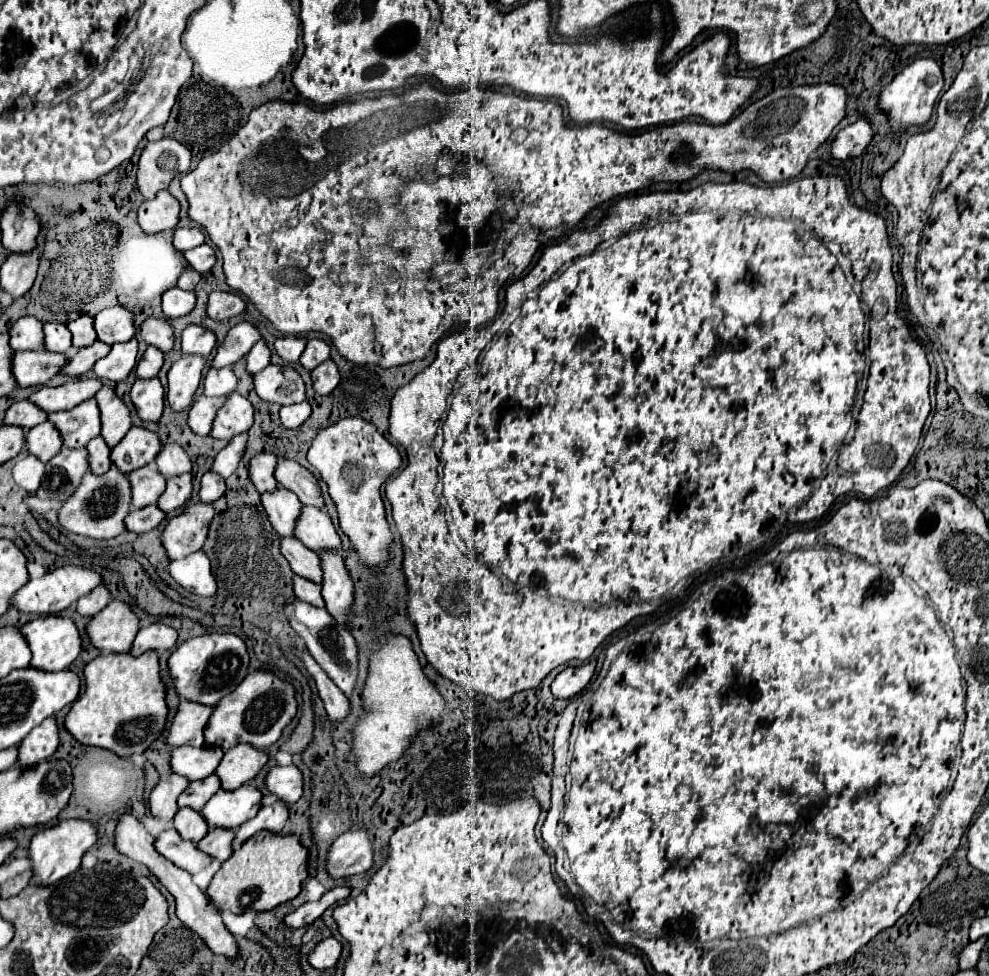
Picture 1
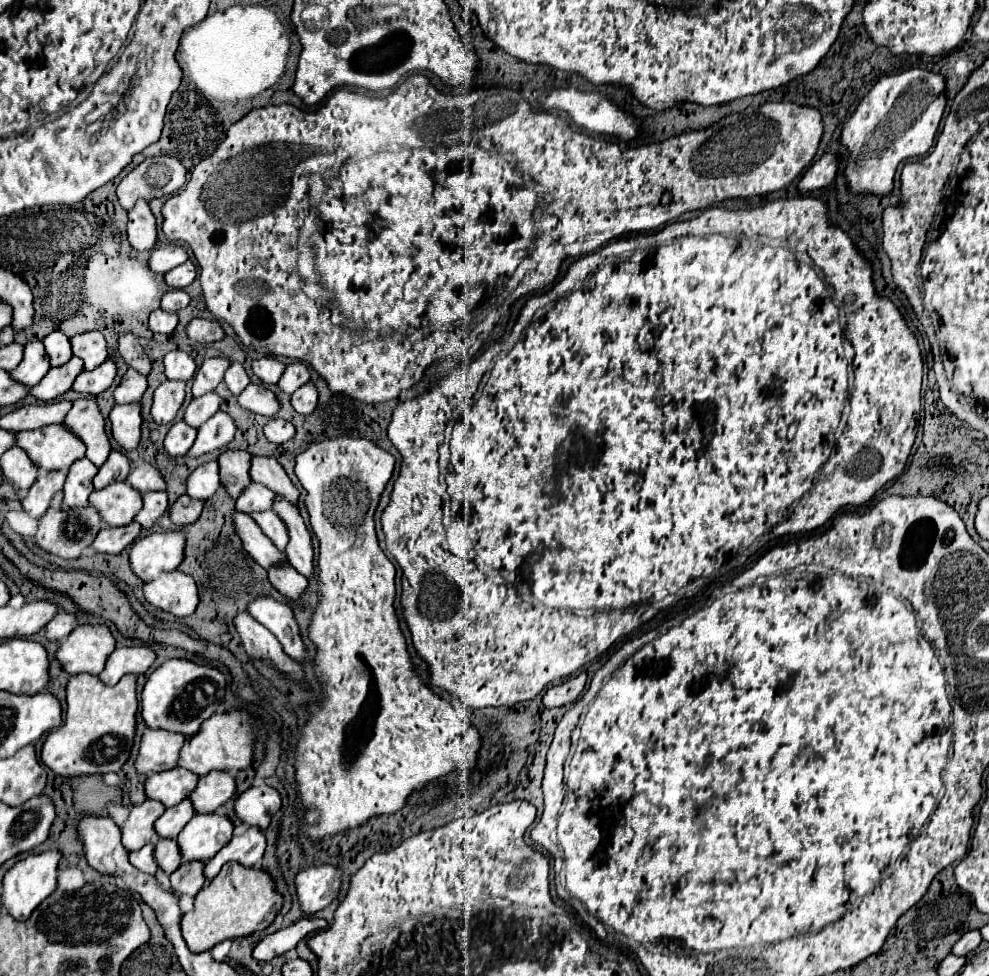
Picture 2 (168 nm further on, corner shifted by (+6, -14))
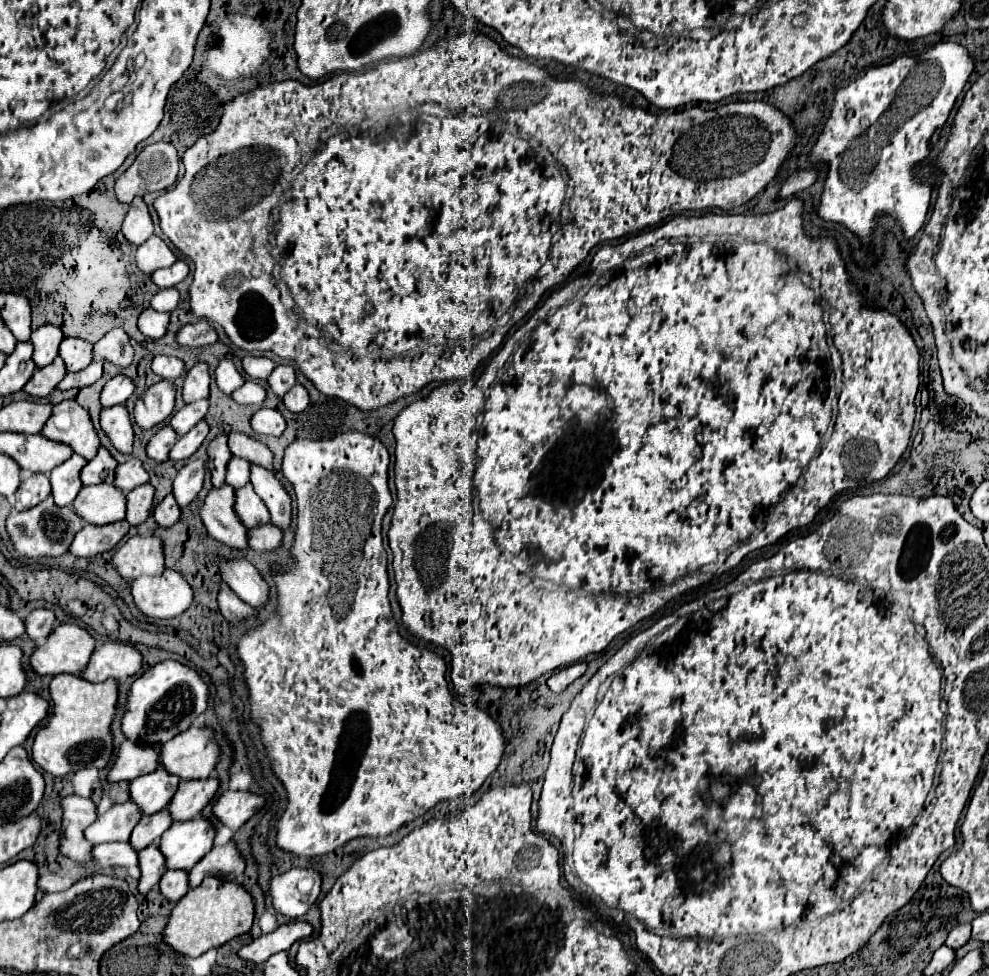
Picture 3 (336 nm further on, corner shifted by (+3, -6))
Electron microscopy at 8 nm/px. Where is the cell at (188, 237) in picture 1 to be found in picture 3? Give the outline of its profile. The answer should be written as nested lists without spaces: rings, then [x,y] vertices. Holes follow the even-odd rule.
[[[150,236],[144,244],[138,246],[138,252],[136,252],[136,266],[144,274],[152,274],[154,270],[168,268],[176,260],[178,260],[176,254],[158,236]]]

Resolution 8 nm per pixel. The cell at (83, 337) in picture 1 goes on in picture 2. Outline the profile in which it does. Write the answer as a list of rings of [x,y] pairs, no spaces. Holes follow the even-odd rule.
[[[51,332],[43,338],[43,344],[47,348],[47,354],[51,358],[51,366],[61,366],[67,360],[71,360],[71,340],[63,332]]]

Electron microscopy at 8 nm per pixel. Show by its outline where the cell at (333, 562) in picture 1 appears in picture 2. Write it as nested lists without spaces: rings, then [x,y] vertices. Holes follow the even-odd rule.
[[[281,496],[275,498],[275,506],[273,510],[283,518],[283,522],[287,524],[289,528],[289,544],[287,544],[287,558],[289,558],[289,564],[299,572],[303,574],[307,580],[313,578],[315,574],[315,552],[313,552],[313,540],[311,540],[311,534],[299,514],[299,510],[289,504],[287,500],[283,500]]]

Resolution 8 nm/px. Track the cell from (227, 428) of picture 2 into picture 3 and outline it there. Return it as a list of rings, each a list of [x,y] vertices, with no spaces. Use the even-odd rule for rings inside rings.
[[[200,420],[186,436],[182,436],[182,438],[176,440],[174,448],[170,450],[170,460],[172,460],[172,462],[178,462],[178,460],[190,458],[190,456],[198,450],[198,446],[202,444],[202,440],[206,438],[208,430],[210,430],[208,424],[206,424],[204,420]]]

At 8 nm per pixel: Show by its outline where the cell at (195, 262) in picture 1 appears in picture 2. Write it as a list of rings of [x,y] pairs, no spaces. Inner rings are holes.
[[[187,260],[185,264],[169,270],[165,274],[165,282],[171,286],[171,288],[187,288],[193,280],[197,278],[197,268],[191,260]]]

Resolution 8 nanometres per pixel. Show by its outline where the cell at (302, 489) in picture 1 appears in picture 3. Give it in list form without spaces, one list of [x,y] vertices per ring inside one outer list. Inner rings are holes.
[[[230,432],[228,434],[228,446],[230,446],[230,452],[238,458],[244,458],[252,464],[260,464],[268,470],[272,470],[272,452],[268,450],[266,444],[246,436],[246,434],[240,434],[240,432]]]

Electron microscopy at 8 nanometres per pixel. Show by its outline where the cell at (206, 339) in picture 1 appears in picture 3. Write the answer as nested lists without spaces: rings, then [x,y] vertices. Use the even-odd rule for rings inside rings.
[[[156,356],[152,360],[152,372],[162,380],[174,380],[184,374],[184,362],[174,356]]]

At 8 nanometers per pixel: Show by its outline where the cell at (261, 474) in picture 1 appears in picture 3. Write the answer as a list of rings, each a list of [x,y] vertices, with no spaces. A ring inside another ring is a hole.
[[[226,434],[216,436],[208,444],[208,470],[212,476],[212,484],[220,488],[224,484],[224,474],[226,474],[226,464],[230,460],[230,450],[228,450],[228,438]]]

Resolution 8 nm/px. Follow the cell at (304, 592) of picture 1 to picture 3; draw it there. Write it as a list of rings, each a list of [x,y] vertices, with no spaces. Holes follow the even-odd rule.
[[[262,524],[262,528],[250,530],[250,548],[260,552],[270,552],[282,542],[282,530],[274,524]]]

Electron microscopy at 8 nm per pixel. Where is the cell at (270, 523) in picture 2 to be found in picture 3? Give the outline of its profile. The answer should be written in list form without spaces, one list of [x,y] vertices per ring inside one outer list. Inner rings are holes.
[[[250,484],[234,490],[234,512],[238,512],[238,520],[246,524],[246,528],[256,528],[270,522],[270,514],[262,504],[260,496],[250,488]]]

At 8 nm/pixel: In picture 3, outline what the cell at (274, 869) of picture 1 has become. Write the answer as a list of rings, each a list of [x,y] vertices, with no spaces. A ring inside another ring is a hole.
[[[210,876],[198,888],[188,890],[186,896],[174,906],[170,920],[162,932],[162,940],[170,944],[174,954],[196,958],[208,952],[210,948],[218,948],[228,940],[246,934],[252,928],[252,920],[254,920],[252,896],[238,884]]]

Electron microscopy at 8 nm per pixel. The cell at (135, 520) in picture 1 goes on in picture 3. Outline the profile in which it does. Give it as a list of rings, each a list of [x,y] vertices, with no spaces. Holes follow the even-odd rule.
[[[126,520],[110,524],[110,526],[102,526],[102,528],[86,524],[74,536],[68,552],[72,552],[78,558],[92,558],[96,554],[112,550],[126,536],[128,530],[130,530],[130,524]]]

